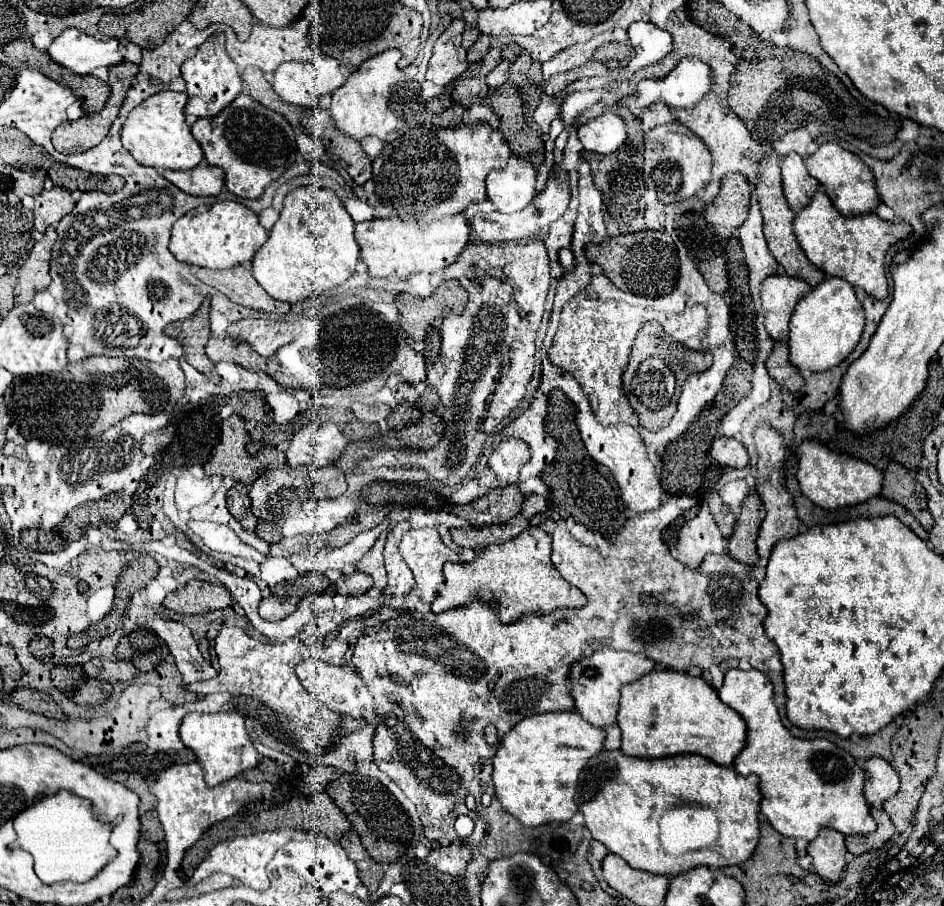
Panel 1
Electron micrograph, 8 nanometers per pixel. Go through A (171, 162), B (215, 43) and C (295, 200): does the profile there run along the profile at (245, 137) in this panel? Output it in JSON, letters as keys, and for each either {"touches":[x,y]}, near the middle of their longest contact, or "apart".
{"A":{"touches":[198,143]},"B":{"touches":[223,109]},"C":"apart"}

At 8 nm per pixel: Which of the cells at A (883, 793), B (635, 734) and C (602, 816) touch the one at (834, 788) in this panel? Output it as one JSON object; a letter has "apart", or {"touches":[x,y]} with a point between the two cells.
{"A":{"touches":[863,789]},"B":{"touches":[742,719]},"C":{"touches":[759,785]}}

